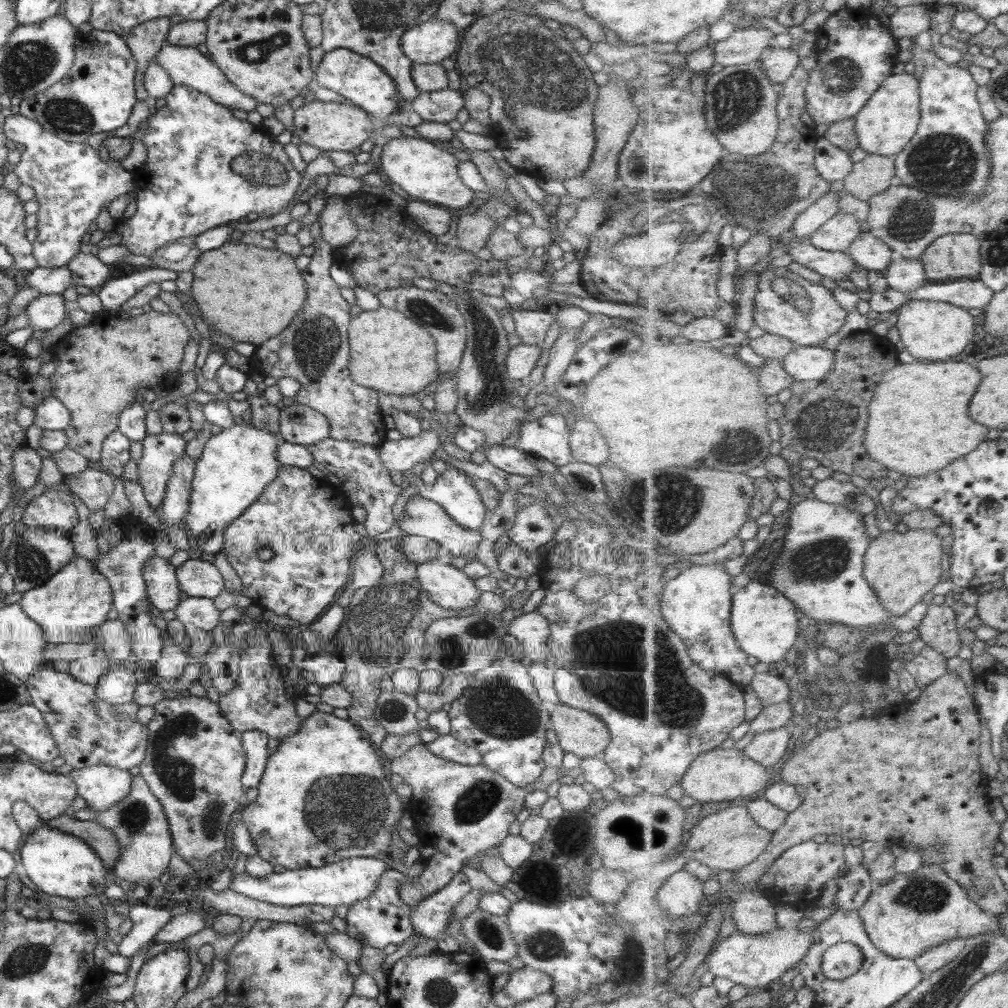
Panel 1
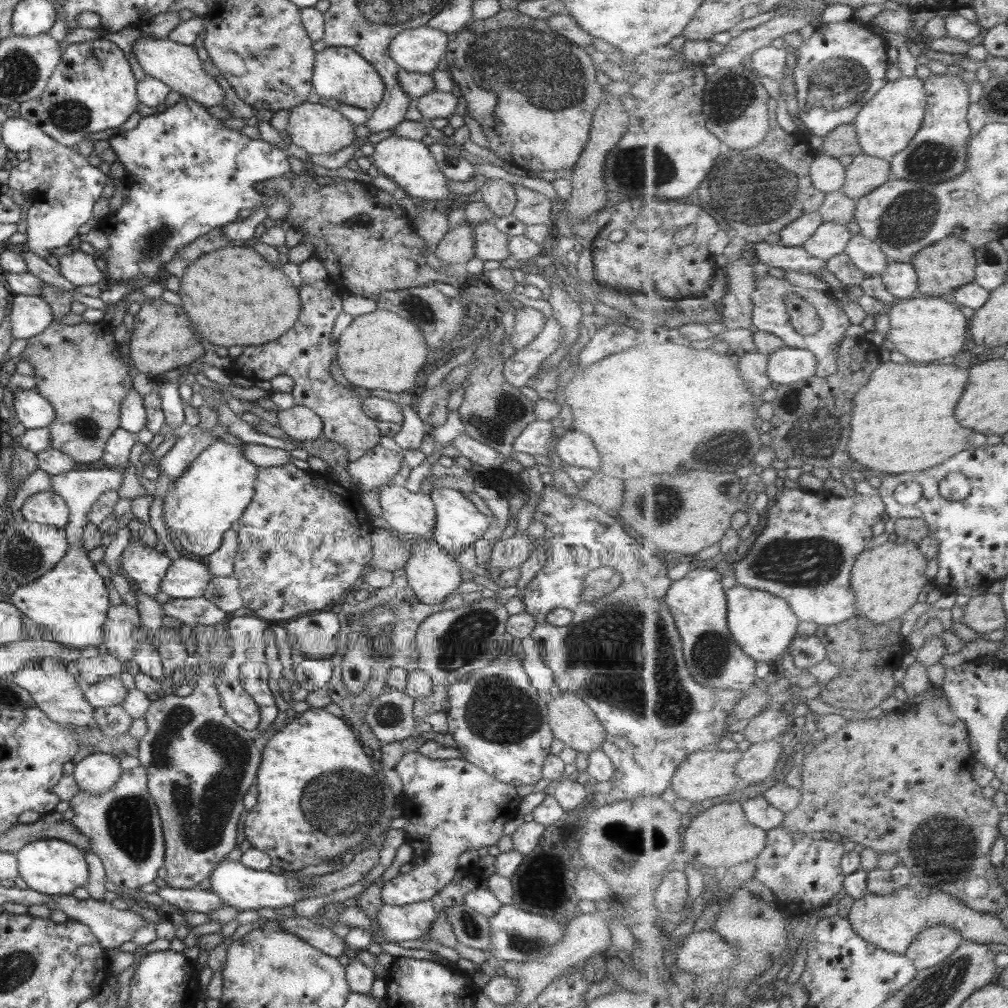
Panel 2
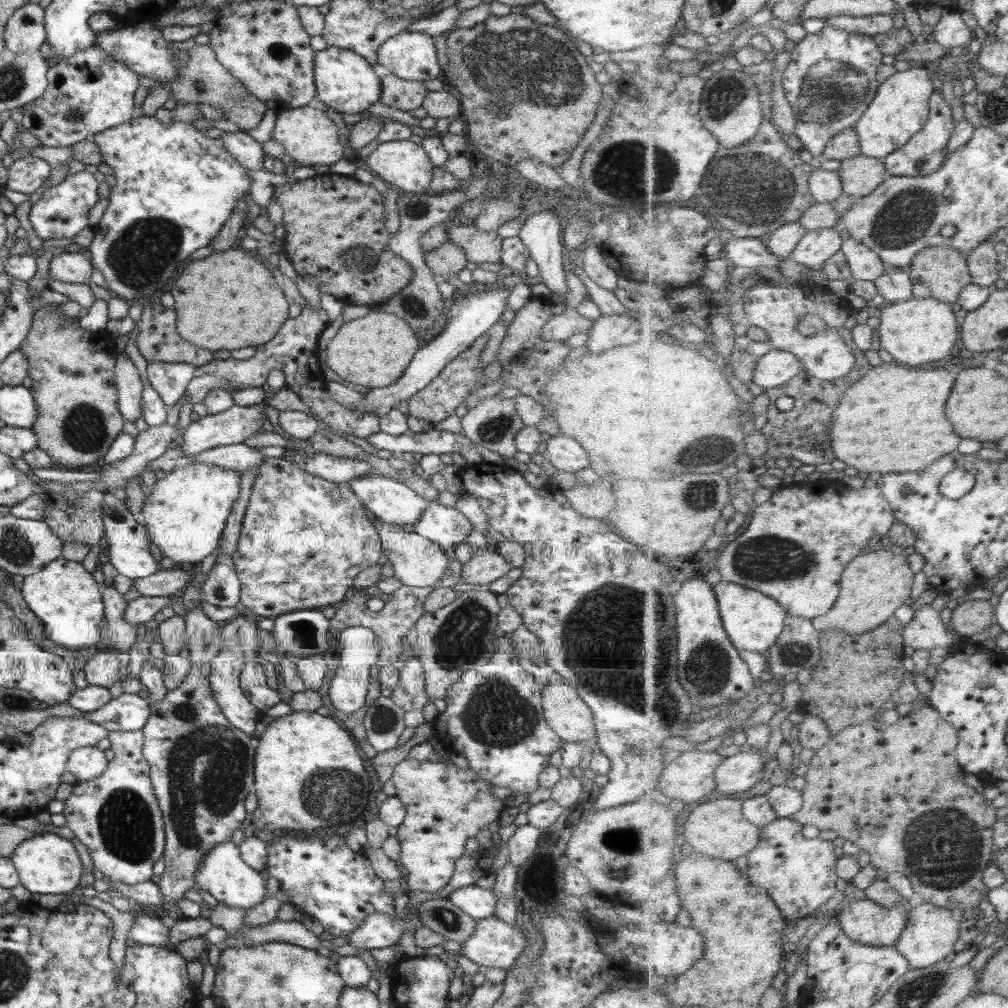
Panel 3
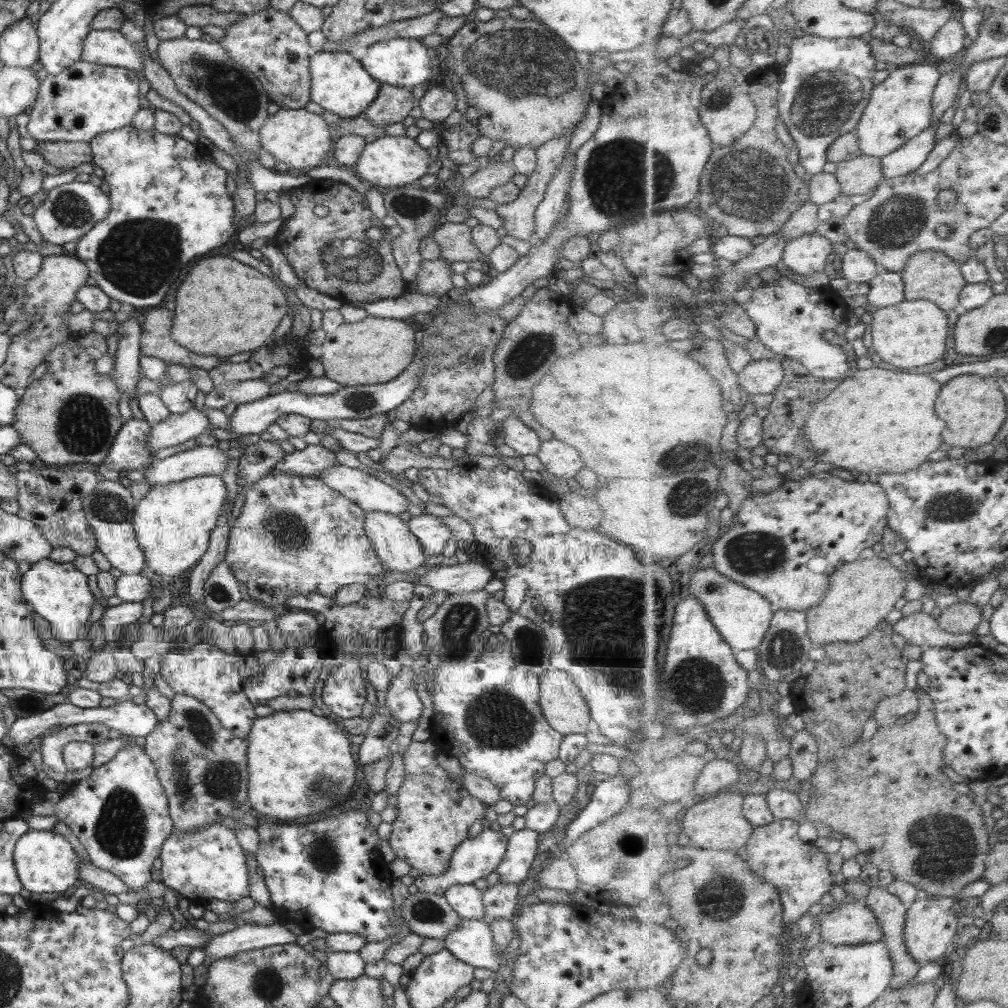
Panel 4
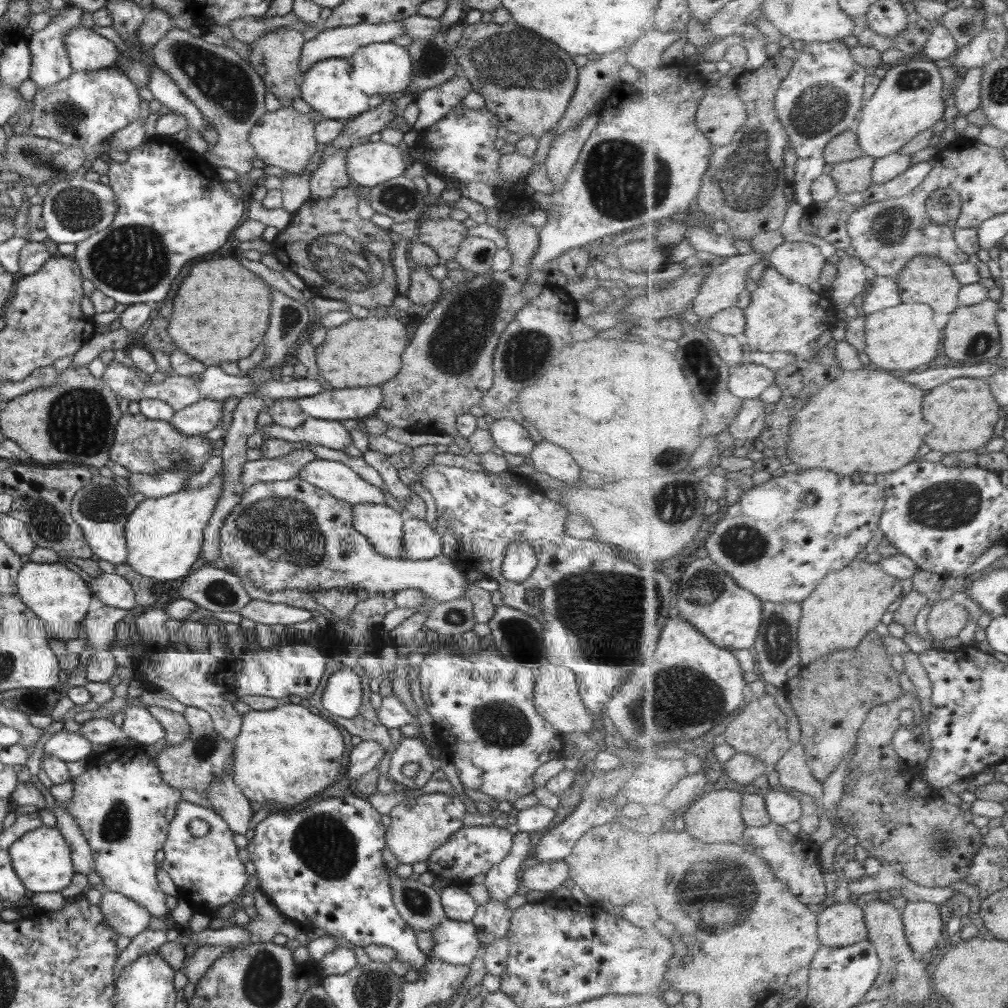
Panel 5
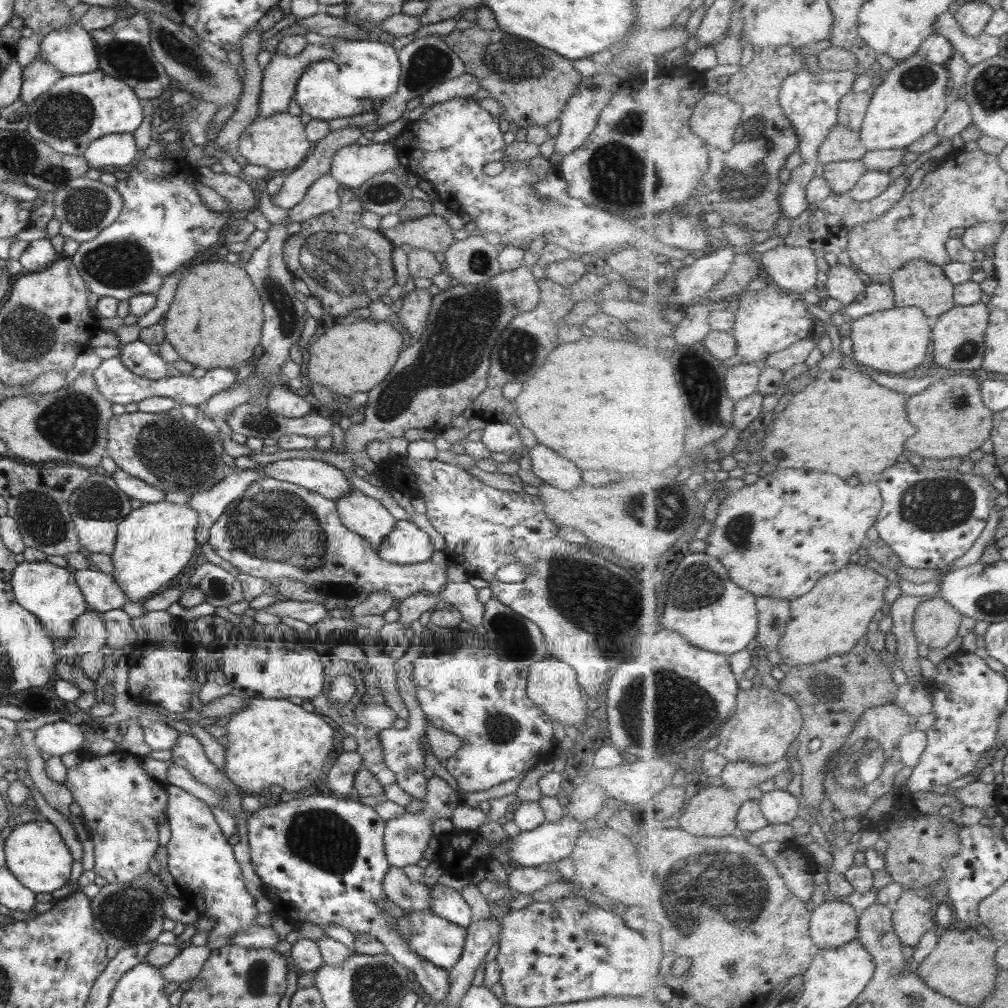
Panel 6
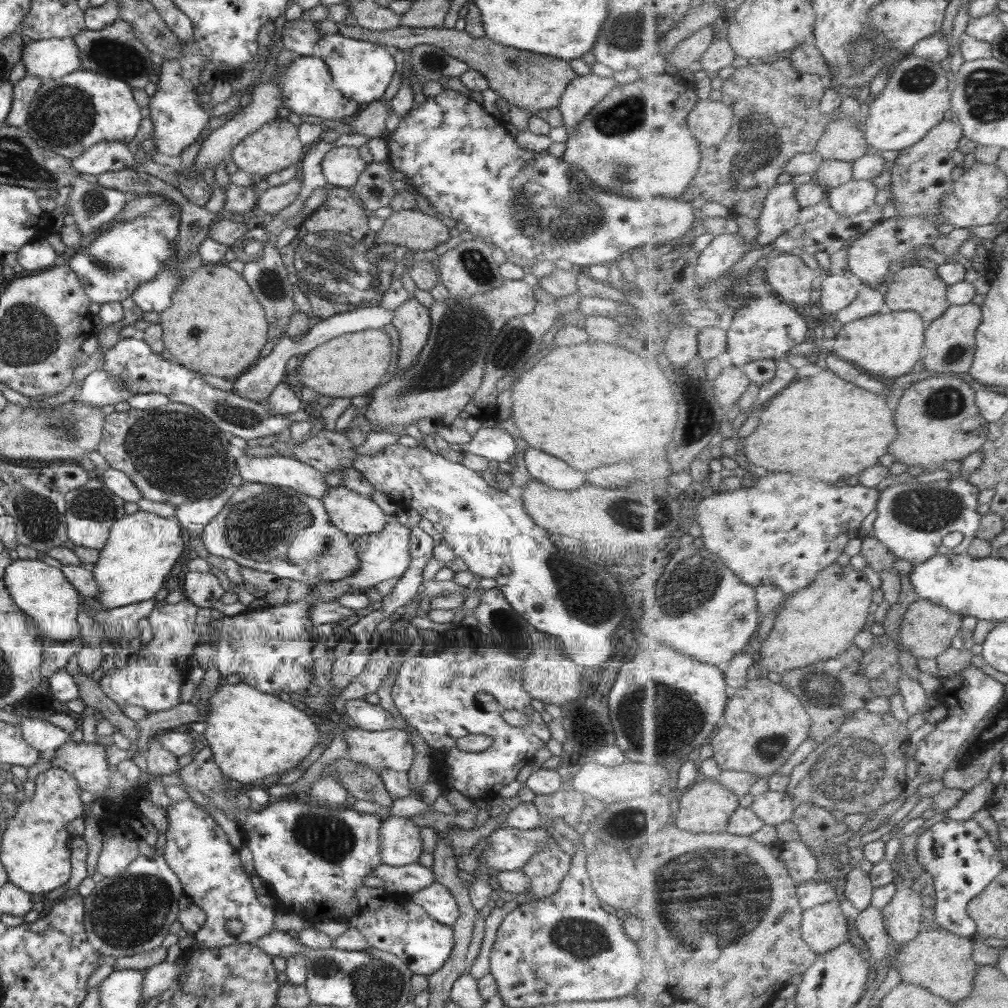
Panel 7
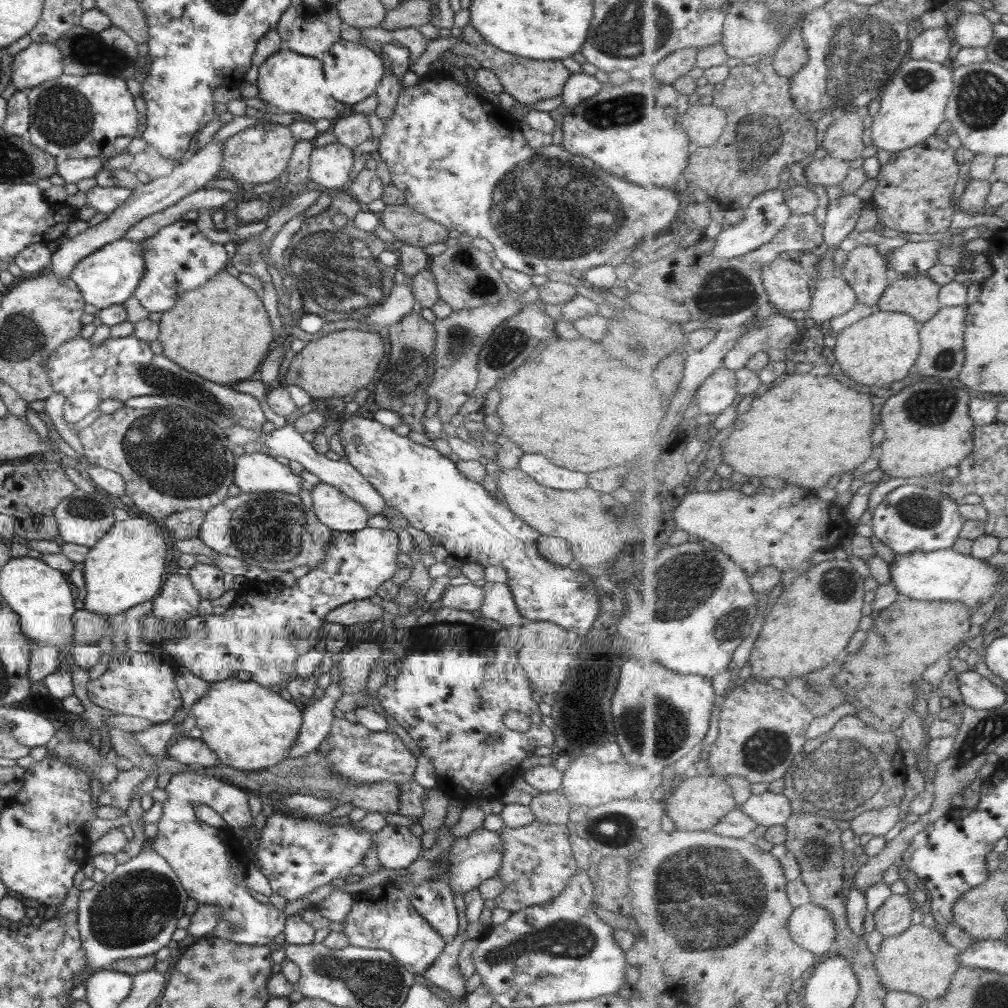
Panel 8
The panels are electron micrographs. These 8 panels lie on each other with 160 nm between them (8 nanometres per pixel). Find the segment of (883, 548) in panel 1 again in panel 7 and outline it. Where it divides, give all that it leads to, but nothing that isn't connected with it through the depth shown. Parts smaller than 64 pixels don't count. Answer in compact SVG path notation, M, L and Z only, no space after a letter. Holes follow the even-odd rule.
M837 563L819 572L818 577L806 589L791 594L774 619L774 626L768 637L759 646L759 666L781 675L785 671L811 666L816 662L837 658L854 644L855 637L872 620L869 606L873 604L873 586L867 582L865 574L855 570L850 563L841 566Z

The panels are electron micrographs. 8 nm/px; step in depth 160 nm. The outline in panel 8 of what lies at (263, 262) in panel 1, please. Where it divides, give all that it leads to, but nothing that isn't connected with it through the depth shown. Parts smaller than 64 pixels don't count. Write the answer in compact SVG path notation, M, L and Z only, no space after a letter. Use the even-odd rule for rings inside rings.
M219 270L199 288L180 294L171 310L161 314L156 339L161 345L161 355L217 385L234 386L252 379L265 353L277 341L260 295L237 277Z

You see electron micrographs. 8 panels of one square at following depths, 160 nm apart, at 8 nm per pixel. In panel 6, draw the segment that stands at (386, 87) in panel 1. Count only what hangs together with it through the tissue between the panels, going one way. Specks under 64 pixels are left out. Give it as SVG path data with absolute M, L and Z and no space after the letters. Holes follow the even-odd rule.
M329 59L318 60L305 67L297 79L292 96L301 113L309 115L312 119L328 121L333 118L371 113L375 109L376 102L371 99L351 98L339 92L335 86L335 76L337 76L337 65Z

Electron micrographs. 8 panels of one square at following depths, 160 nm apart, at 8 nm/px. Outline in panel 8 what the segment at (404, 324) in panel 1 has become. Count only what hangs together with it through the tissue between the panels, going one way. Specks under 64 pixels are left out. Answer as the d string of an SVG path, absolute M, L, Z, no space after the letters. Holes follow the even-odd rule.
M337 330L315 342L309 342L290 360L289 370L285 372L285 384L298 386L312 399L341 398L345 395L353 395L361 388L369 388L367 382L375 374L375 368L383 356L381 336L382 333L369 334L369 332L359 332L359 330Z

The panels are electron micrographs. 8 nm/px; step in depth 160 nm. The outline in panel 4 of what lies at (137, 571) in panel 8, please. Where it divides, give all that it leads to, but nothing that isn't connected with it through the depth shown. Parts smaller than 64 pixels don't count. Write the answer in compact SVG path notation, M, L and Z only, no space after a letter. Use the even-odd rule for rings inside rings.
M215 475L150 487L143 498L135 501L132 518L135 540L142 550L145 569L159 578L170 579L193 566L206 551L225 495L223 482Z

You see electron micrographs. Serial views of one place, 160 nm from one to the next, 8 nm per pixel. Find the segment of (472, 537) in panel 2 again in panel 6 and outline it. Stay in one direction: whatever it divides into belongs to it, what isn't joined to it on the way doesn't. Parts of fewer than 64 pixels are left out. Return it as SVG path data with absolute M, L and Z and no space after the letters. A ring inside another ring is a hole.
M396 520L389 534L383 538L382 543L375 549L379 558L393 564L409 565L417 562L425 562L433 554L433 547L427 533L421 531L413 522L408 520Z

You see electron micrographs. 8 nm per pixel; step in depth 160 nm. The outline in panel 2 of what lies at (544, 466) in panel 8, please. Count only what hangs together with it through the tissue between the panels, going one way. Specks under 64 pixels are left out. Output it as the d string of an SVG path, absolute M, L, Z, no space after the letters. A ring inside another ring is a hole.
M567 430L564 435L557 437L555 457L567 466L598 470L600 459L597 451L591 446L589 438L581 432Z

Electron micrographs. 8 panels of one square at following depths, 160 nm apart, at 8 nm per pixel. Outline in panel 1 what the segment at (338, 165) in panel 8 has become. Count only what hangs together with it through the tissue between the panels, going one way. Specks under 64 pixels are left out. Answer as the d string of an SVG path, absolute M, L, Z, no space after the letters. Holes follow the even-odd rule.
M404 136L387 139L376 159L376 163L389 180L407 192L409 198L447 208L453 213L459 209L466 210L475 200L473 191L458 177L456 162L457 159L453 155L443 151L433 142Z

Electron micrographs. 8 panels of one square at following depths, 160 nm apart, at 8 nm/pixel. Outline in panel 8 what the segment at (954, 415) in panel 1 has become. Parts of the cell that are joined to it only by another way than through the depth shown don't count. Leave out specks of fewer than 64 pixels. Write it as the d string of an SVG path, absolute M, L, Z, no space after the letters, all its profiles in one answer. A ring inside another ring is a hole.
M795 374L788 377L783 377L776 383L769 386L768 391L763 394L759 394L758 398L755 398L750 406L750 409L743 415L738 415L734 420L734 429L726 437L726 439L720 444L720 451L722 454L722 461L724 464L731 466L735 471L740 472L748 477L756 476L757 478L767 478L767 476L780 478L786 483L799 485L807 490L816 490L826 486L827 482L831 480L831 476L840 475L843 472L850 472L855 470L857 466L861 466L863 462L867 462L873 454L873 446L865 446L865 438L869 442L869 436L875 432L875 418L873 418L873 402L869 400L867 394L861 394L855 390L854 385L851 384L851 388L843 386L843 384L849 384L846 380L835 378L834 376L818 376L809 374Z

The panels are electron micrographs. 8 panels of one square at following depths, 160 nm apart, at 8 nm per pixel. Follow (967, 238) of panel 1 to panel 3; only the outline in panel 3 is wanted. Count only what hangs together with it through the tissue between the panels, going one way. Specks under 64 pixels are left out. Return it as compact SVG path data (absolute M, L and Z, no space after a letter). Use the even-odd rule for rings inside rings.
M951 246L924 248L910 264L908 271L913 281L913 292L917 298L935 298L946 304L958 303L960 294L967 285L974 282L967 256Z

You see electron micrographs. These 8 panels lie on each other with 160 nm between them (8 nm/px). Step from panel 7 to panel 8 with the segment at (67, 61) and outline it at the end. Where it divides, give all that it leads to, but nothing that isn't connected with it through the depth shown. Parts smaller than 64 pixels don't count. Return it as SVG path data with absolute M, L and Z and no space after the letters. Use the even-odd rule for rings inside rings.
M30 42L29 45L12 56L10 81L16 90L26 90L42 82L57 78L62 74L61 57L54 43Z

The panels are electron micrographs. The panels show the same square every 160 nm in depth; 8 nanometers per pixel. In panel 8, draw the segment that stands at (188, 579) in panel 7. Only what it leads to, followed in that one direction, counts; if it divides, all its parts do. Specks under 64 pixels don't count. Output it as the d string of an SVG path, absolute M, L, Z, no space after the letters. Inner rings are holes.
M195 563L189 568L187 576L190 578L192 588L197 590L200 598L209 601L219 598L223 590L223 574L215 565Z

